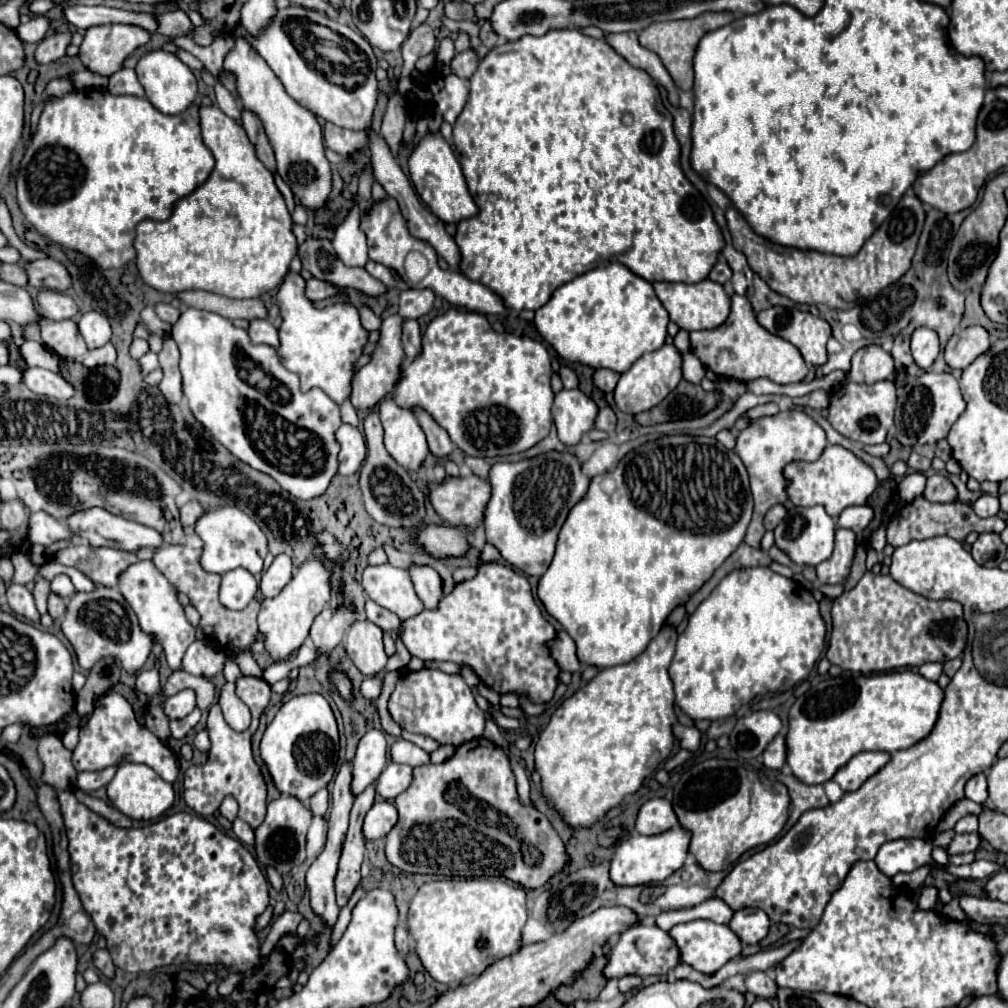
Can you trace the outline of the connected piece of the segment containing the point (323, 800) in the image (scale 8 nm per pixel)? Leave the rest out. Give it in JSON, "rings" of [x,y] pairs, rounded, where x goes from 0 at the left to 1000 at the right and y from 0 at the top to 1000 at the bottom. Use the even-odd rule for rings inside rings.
{"rings":[[[324,783],[314,785],[314,787],[307,793],[307,803],[311,805],[311,809],[320,811],[322,805],[324,805],[324,799],[326,799],[326,787],[324,787]]]}

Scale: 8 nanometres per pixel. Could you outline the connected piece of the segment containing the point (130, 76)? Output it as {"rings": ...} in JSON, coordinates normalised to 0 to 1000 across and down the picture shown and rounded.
{"rings":[[[118,68],[108,76],[108,86],[112,94],[134,94],[134,96],[144,96],[144,90],[140,82],[136,80],[136,74],[132,68]]]}

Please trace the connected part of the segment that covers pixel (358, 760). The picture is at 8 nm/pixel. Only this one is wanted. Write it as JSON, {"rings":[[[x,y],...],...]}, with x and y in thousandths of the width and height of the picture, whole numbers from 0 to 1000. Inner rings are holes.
{"rings":[[[366,723],[358,731],[350,751],[350,775],[348,775],[350,789],[356,789],[358,785],[362,785],[364,779],[372,777],[378,765],[382,763],[382,757],[384,757],[382,727],[376,723]]]}

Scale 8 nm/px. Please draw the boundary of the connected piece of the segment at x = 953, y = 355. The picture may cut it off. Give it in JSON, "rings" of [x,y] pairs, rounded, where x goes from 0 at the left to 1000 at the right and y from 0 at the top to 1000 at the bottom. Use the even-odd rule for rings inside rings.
{"rings":[[[959,324],[949,326],[947,332],[938,342],[938,360],[943,366],[957,366],[963,362],[971,352],[981,346],[981,330],[975,324]]]}

